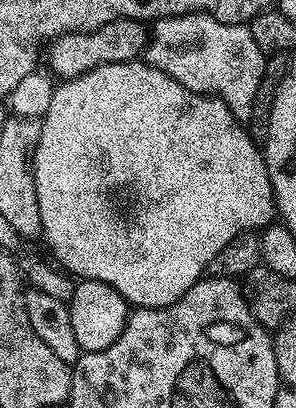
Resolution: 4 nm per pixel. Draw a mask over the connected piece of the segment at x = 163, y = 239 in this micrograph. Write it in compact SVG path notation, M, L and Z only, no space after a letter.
M145 61L104 65L75 79L59 82L54 89L52 105L48 105L48 113L42 116L40 122L42 132L40 145L36 145L34 154L34 176L44 240L54 250L55 257L59 259L57 262L71 276L104 282L119 291L126 302L135 308L172 305L207 274L212 257L216 257L216 253L220 253L232 237L245 231L257 232L275 222L274 190L268 177L266 156L263 148L254 144L253 137L246 132L247 128L238 122L222 99L190 91L168 77L168 73Z

